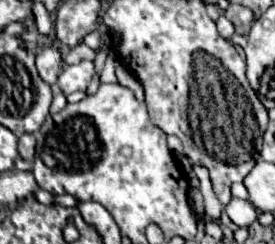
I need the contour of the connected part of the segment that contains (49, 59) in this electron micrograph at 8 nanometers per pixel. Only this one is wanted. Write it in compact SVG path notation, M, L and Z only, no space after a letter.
M46 46L38 56L36 56L36 66L40 76L48 82L54 84L60 70L62 70L62 58L60 58L60 50L56 46Z

